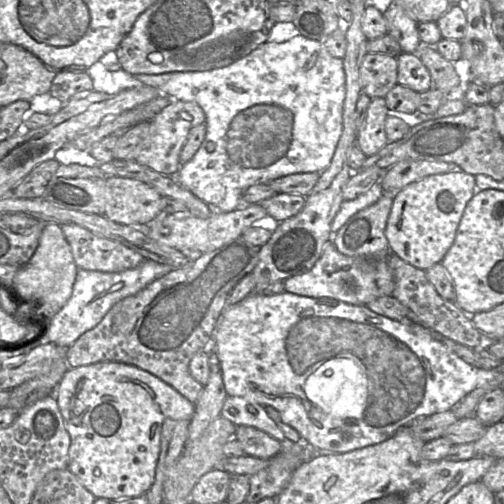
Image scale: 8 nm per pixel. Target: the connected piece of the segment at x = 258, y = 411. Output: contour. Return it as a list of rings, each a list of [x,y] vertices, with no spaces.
[[[228,395],[221,415],[236,426],[251,426],[266,432],[281,443],[286,441],[281,429],[268,416],[265,407],[259,403],[247,404],[244,397]]]

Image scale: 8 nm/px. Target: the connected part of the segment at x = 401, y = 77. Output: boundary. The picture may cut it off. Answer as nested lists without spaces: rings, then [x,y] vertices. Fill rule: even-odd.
[[[402,52],[397,56],[397,83],[418,93],[433,89],[433,81],[429,70],[418,53]]]

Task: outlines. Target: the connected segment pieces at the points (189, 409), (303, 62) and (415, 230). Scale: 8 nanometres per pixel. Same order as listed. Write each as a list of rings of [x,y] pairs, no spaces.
[[[120,362],[70,368],[54,395],[71,439],[67,468],[96,498],[110,501],[147,493],[155,480],[164,421],[191,421],[195,413],[195,404],[172,386]]]
[[[302,35],[281,43],[266,41],[223,68],[133,76],[172,100],[195,102],[203,109],[205,138],[193,158],[181,165],[177,180],[197,198],[224,213],[233,212],[240,203],[246,203],[242,195],[252,185],[269,184],[291,174],[324,171],[331,163],[343,131],[346,95],[343,59],[331,56],[321,42]]]
[[[456,171],[427,176],[396,192],[385,230],[391,252],[424,271],[441,263],[454,243],[466,205],[475,193],[475,176]]]

